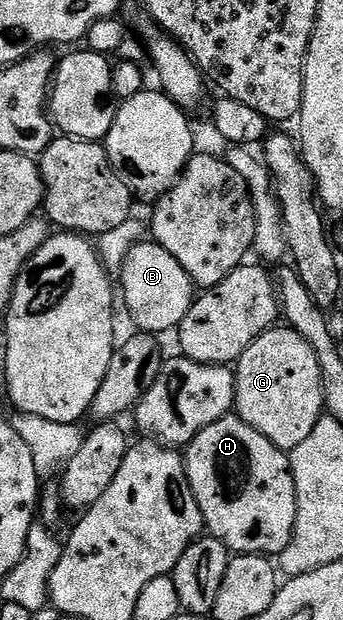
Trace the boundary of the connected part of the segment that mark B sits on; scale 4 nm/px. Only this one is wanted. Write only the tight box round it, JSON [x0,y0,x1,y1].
[119,241,195,333]

